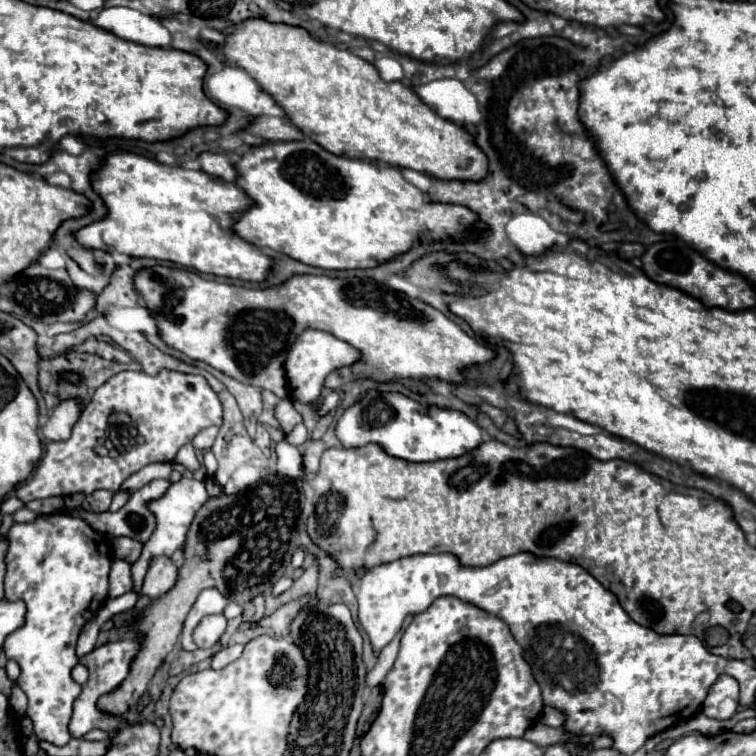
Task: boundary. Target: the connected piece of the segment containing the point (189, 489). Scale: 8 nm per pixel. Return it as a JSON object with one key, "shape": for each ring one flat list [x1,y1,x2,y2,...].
{"shape":[[181,478,179,482,171,484,167,494,155,502,149,504,151,512,155,514,157,518,157,528,153,532,153,536,145,542,143,546,143,554,141,558,131,566,131,572,133,572,133,580,135,580,135,592,141,590,141,580,145,578,145,572,147,572,147,566,149,566,149,560,151,556,171,556,175,550,179,550,185,542,185,534,197,514,197,510,209,500,207,496,207,490,205,490,205,484,203,482,197,482,195,478]]}

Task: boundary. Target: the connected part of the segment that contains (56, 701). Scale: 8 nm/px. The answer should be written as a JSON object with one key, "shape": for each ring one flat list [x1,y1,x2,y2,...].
{"shape":[[65,512,39,514,33,522,23,522,23,524,13,522,5,538,9,542,5,554,5,566,7,566,5,598,23,600,27,604,27,616,25,624,17,632,7,636,3,650,7,658,17,660,21,666,21,676,17,682,29,700,27,716,33,722,35,736,39,740,63,746,71,740,67,726,71,720,73,700,81,694,81,686,71,678,71,670,79,662,75,656,75,644,81,628,107,600,109,570,113,556,111,542,105,534,91,528,83,518]]}

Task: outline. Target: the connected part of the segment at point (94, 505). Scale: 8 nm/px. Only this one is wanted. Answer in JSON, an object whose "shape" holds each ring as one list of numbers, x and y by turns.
{"shape":[[95,490,95,492,87,494,83,508,89,512,107,512,111,498,113,498,113,494,109,490]]}

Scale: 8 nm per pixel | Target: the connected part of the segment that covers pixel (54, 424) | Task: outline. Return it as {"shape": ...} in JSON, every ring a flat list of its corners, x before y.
{"shape":[[69,398,63,400,55,406,53,414,49,416,49,420,43,424,41,432,47,440,67,440,71,436,71,428,73,424,79,420,83,402,79,398]]}

